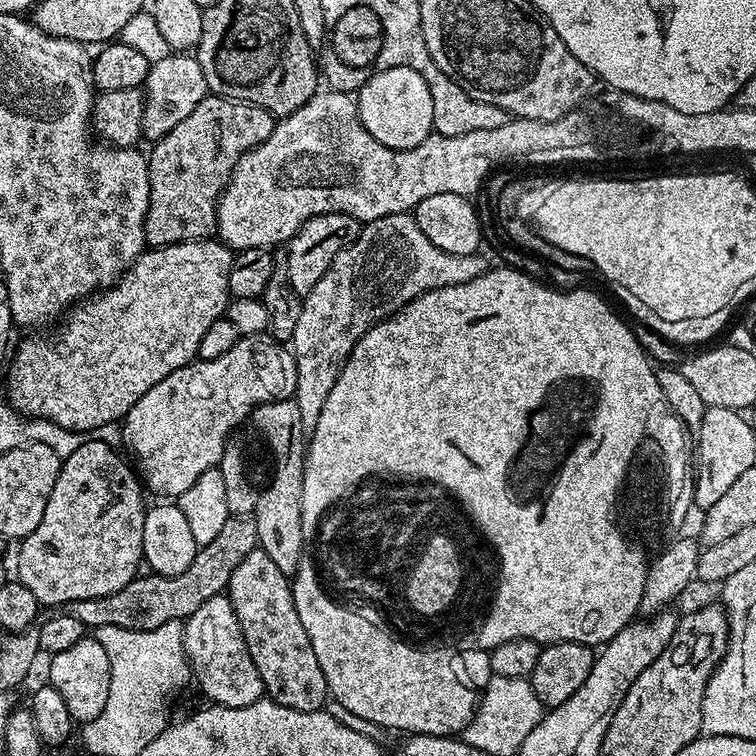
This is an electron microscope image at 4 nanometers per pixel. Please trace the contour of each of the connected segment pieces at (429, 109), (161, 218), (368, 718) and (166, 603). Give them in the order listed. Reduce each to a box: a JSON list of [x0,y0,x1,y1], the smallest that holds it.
[[354,66,434,152],[144,94,278,248],[290,564,493,736],[70,518,256,632]]

